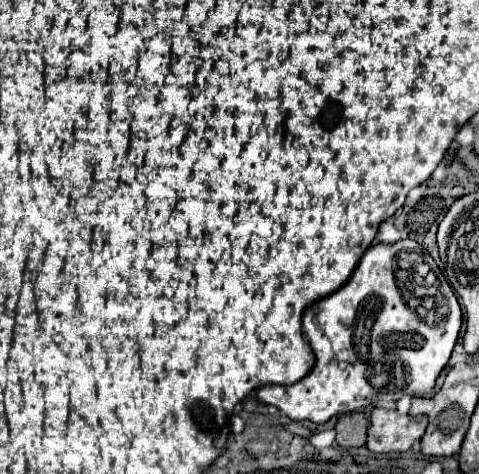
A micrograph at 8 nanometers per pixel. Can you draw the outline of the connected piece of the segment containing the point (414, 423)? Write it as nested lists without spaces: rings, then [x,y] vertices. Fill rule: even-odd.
[[[376,406],[370,414],[368,442],[372,452],[404,452],[410,450],[414,440],[424,436],[428,418],[400,414],[398,410],[388,410]]]

